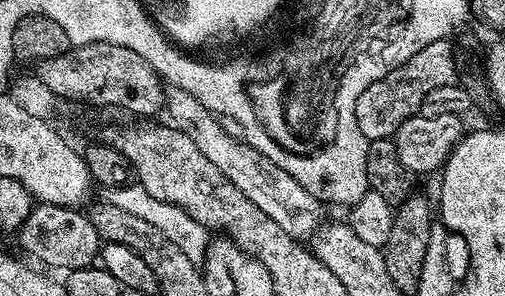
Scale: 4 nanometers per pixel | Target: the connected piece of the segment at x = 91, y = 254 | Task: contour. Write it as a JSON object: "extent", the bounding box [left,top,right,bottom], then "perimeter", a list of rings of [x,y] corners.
{"extent":[17,205,101,272],"perimeter":[[[36,205],[17,231],[24,252],[60,272],[96,265],[101,239],[90,217],[83,213],[82,209],[70,206]]]}

